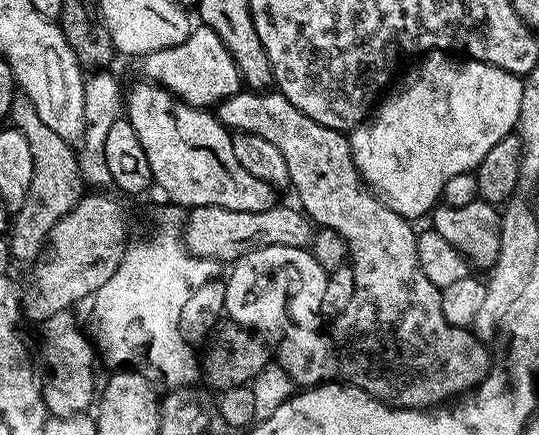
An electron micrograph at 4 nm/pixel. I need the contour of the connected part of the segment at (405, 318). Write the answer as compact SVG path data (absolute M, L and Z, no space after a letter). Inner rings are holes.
M241 89L235 95L228 96L227 99L220 100L215 108L214 114L219 119L223 127L227 127L229 132L245 131L246 133L254 133L258 137L266 137L266 141L270 141L270 145L274 145L282 153L282 158L286 160L286 169L288 170L288 181L291 190L296 190L296 195L300 198L299 206L305 215L312 220L313 224L322 226L335 235L340 235L345 239L348 246L348 254L350 256L350 266L354 269L354 285L356 286L356 302L354 304L354 312L356 311L356 320L352 323L352 344L348 347L348 355L346 351L346 371L352 374L350 379L351 386L360 387L368 395L372 395L375 399L381 399L383 403L389 403L391 407L409 407L411 411L421 409L431 409L447 404L448 399L452 399L455 395L463 396L465 393L471 392L479 387L480 383L493 370L492 355L488 352L488 347L484 344L485 340L477 335L475 331L467 331L458 325L454 325L448 320L444 312L444 297L441 288L435 287L433 283L427 279L426 273L422 273L422 269L418 265L418 245L416 237L417 228L403 215L394 213L394 209L386 206L383 199L365 183L360 175L360 170L356 168L356 162L352 156L352 144L341 132L330 129L326 125L318 125L318 121L314 121L310 117L306 117L306 113L302 113L294 105L290 105L290 101L286 96L281 95L279 90L265 89L263 91L253 91L251 89Z

